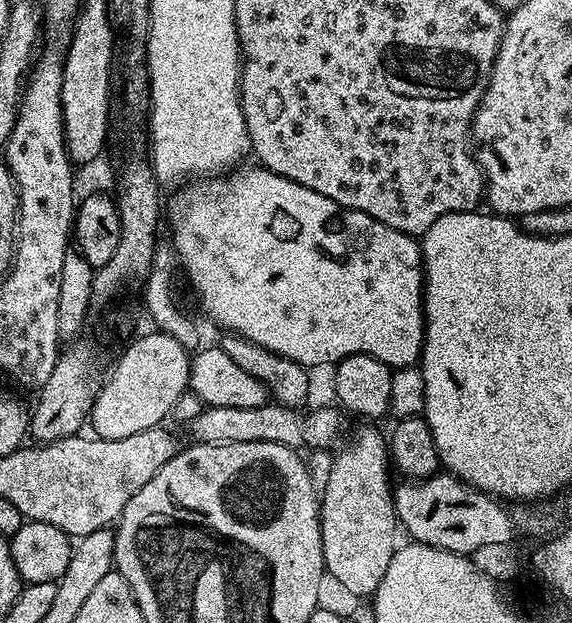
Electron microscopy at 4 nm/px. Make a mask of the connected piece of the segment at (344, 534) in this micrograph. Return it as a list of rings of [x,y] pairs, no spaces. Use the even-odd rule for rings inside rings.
[[[360,429],[349,439],[348,445],[343,445],[341,444],[335,450],[336,458],[328,469],[328,482],[322,485],[320,497],[320,530],[322,531],[324,567],[327,576],[333,577],[346,592],[360,597],[356,599],[368,599],[375,594],[378,583],[382,583],[382,575],[386,575],[386,567],[390,567],[390,559],[398,548],[394,481],[388,478],[390,449],[386,444],[385,434],[383,437],[376,429]]]

